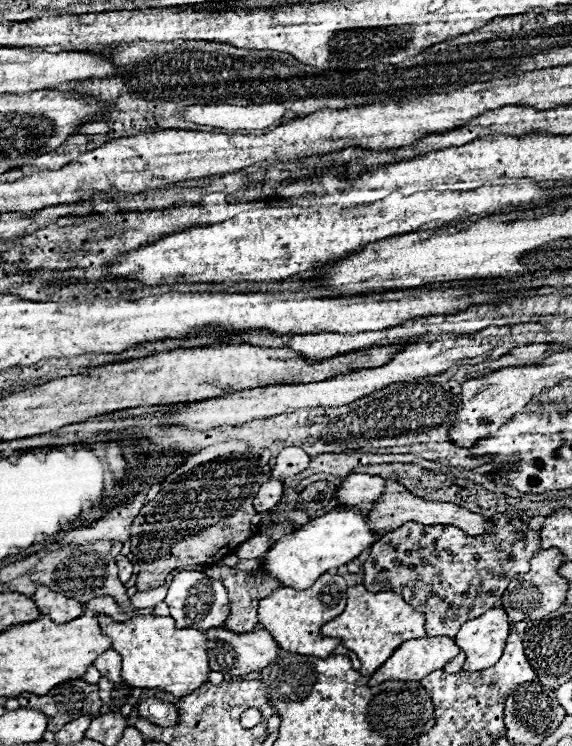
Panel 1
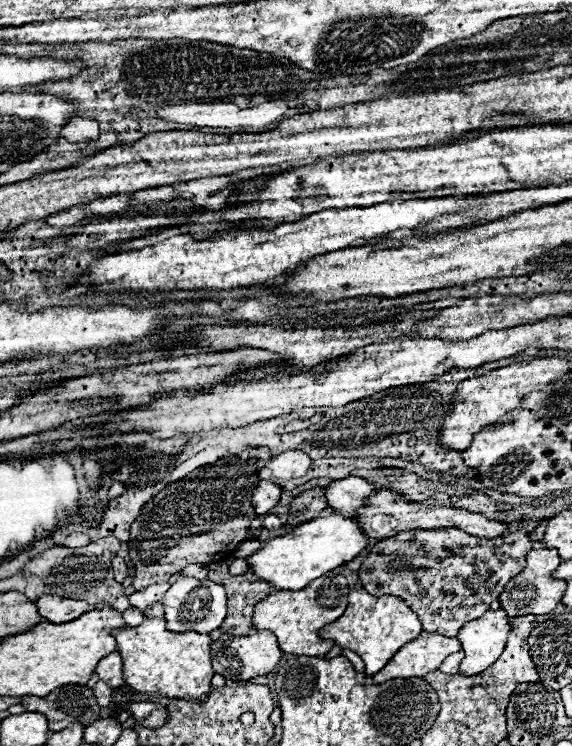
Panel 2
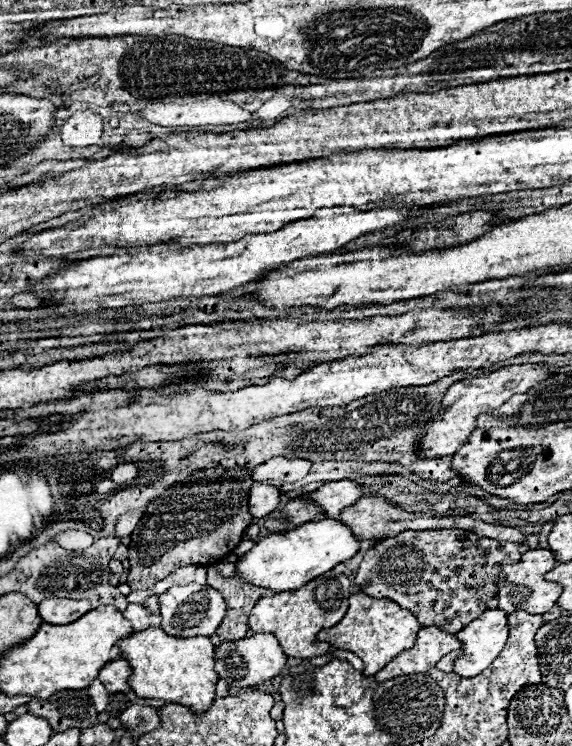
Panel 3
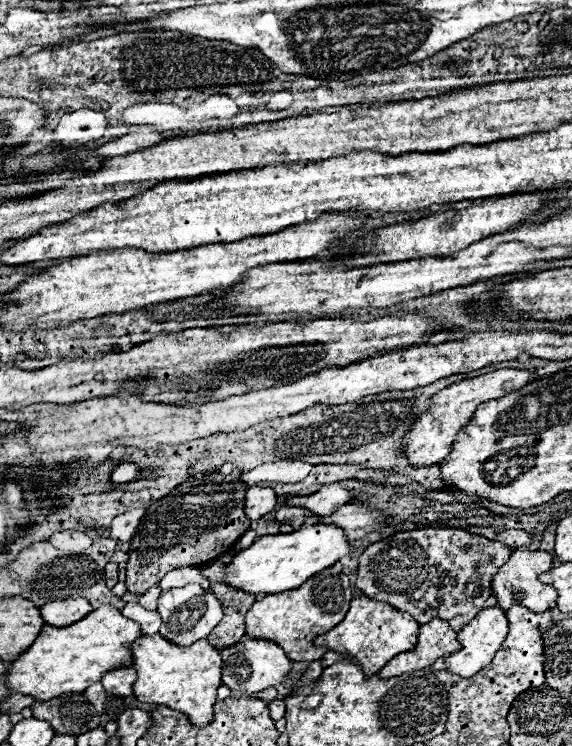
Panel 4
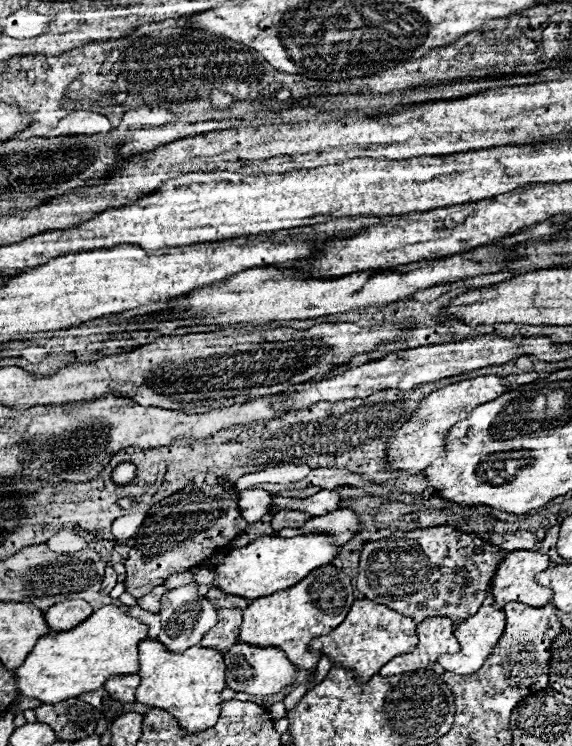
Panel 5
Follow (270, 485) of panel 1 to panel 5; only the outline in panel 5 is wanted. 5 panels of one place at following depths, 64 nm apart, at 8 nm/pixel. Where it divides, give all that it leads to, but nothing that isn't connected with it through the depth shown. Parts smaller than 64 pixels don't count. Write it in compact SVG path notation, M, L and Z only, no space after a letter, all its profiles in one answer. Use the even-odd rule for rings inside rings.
M260 488L238 492L238 508L246 522L258 522L264 514L268 514L270 502L272 502L272 494Z

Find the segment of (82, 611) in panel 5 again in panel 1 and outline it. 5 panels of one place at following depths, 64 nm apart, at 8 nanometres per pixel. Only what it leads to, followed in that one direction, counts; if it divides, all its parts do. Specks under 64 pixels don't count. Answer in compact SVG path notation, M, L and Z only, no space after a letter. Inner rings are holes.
M40 586L36 590L36 596L32 600L40 608L40 614L50 616L54 622L70 622L70 620L78 618L82 614L82 608L84 608L82 602L66 598L58 592L50 592L44 586Z

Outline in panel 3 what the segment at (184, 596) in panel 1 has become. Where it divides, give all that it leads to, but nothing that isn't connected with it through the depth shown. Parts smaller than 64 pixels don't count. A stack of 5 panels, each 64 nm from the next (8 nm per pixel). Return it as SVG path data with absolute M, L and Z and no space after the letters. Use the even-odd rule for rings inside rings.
M196 582L184 586L172 586L164 594L160 594L158 600L160 600L160 616L162 616L160 628L170 636L180 636L180 638L212 636L226 614L226 604L222 594L216 592L212 586L200 586Z

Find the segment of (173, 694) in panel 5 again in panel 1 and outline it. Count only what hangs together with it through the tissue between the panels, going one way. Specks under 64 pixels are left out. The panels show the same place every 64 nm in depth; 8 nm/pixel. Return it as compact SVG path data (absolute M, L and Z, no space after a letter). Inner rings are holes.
M98 616L102 630L112 638L112 648L122 656L122 680L132 688L164 690L178 698L192 694L208 682L210 666L206 656L206 634L196 628L174 628L170 616L136 616L130 622L114 622L112 616Z

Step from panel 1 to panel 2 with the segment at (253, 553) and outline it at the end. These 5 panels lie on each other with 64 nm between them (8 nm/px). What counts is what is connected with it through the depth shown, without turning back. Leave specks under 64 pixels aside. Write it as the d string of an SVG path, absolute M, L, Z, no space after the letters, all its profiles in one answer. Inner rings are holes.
M244 540L244 542L238 546L236 556L238 556L238 558L246 558L248 554L252 554L252 550L260 550L260 546L262 546L262 542L258 542L258 540Z

